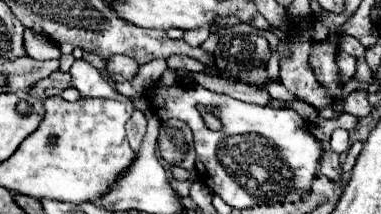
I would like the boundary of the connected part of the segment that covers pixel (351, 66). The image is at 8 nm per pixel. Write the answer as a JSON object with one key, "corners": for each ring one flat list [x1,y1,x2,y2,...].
{"corners":[[339,53,337,55,337,65,339,65,339,69,341,69,341,81,349,81,353,75,355,75,355,71,357,71,357,59,353,57,353,55,349,55,349,53]]}

